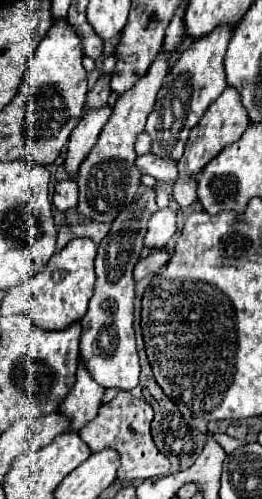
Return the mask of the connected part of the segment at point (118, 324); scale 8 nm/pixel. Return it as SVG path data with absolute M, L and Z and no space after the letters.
M155 190L145 192L129 208L125 208L117 220L111 224L109 234L101 240L95 258L95 294L89 302L89 310L81 320L81 358L87 362L95 382L103 388L117 386L121 390L131 390L139 384L139 352L133 328L133 266L139 260L143 248L143 234L147 232L147 222L157 212Z

